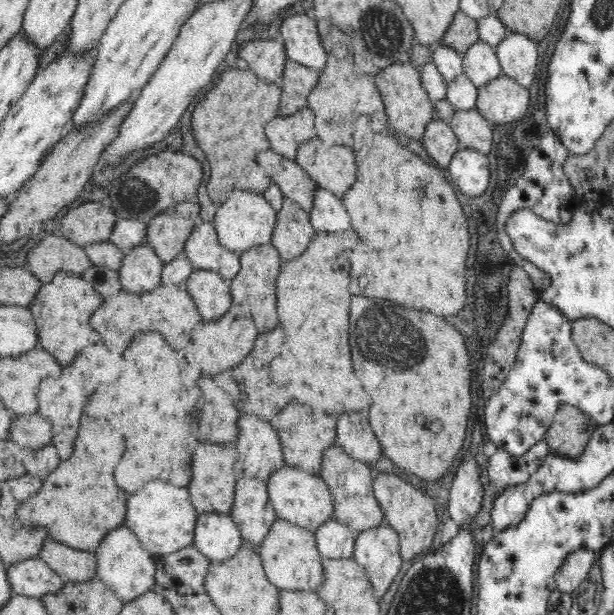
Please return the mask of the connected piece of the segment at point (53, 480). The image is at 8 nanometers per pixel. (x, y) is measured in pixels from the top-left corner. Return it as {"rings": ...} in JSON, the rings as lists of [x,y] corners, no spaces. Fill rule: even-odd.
{"rings":[[[80,419],[80,431],[74,455],[61,460],[58,467],[40,480],[40,491],[28,501],[32,523],[47,529],[47,535],[72,549],[95,552],[102,539],[126,520],[126,493],[114,481],[114,465],[124,453],[124,437],[110,427],[108,421]]]}

